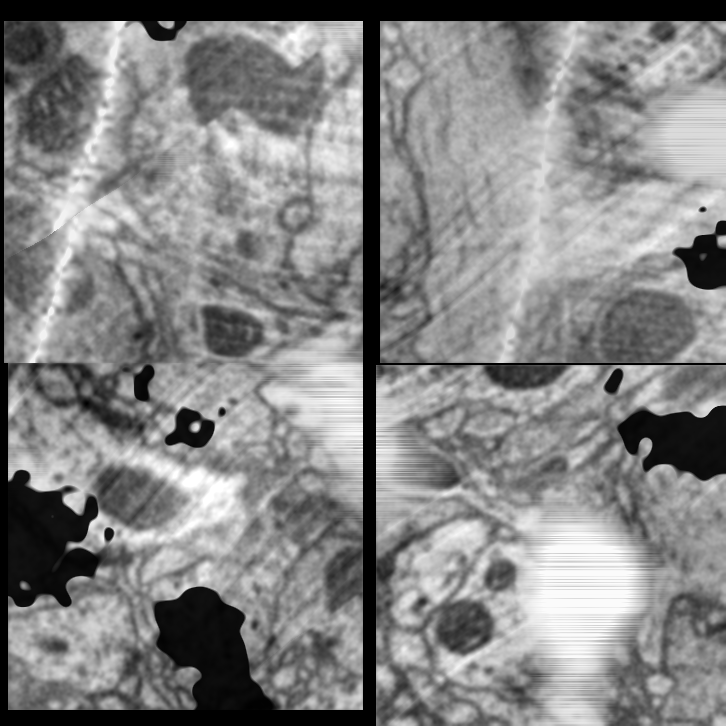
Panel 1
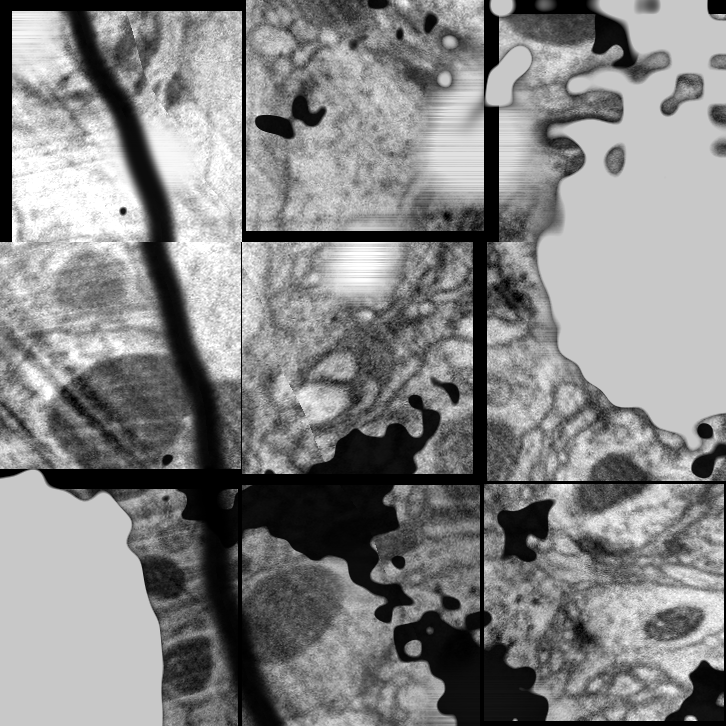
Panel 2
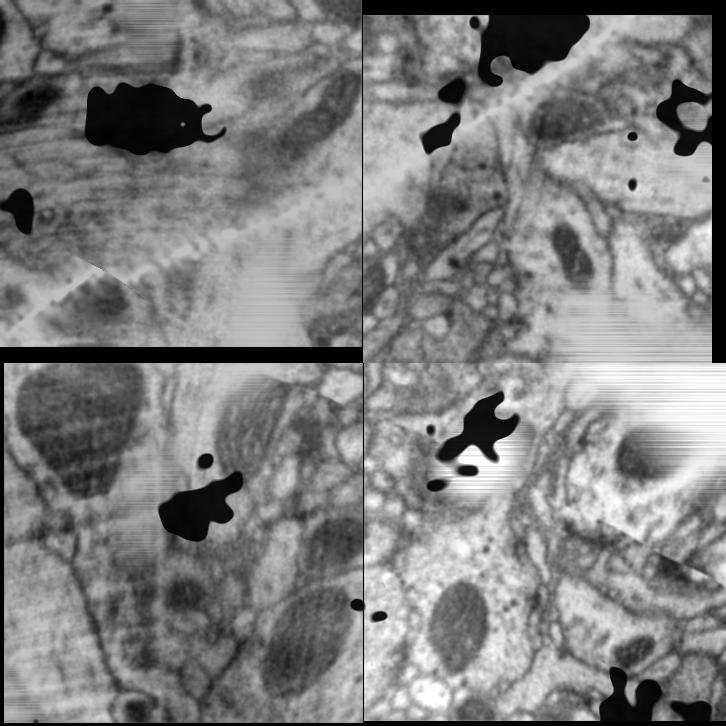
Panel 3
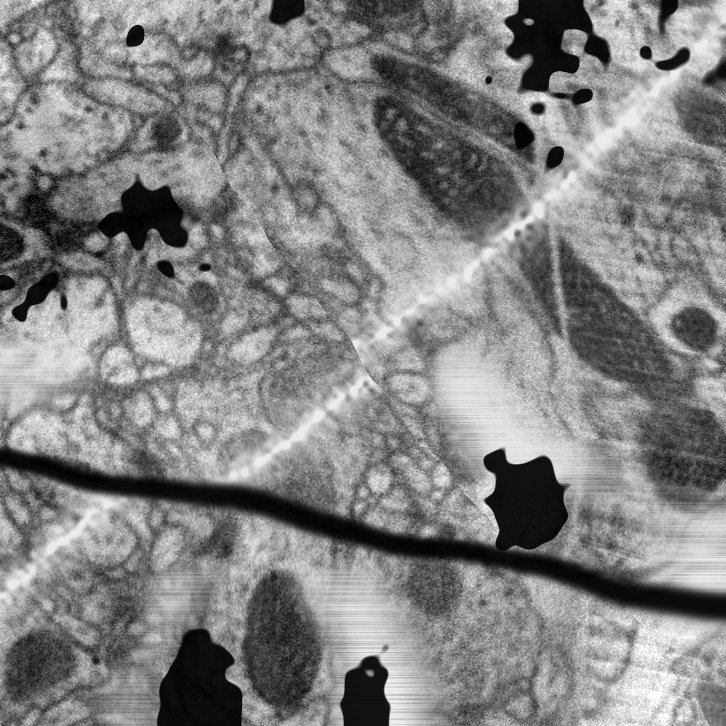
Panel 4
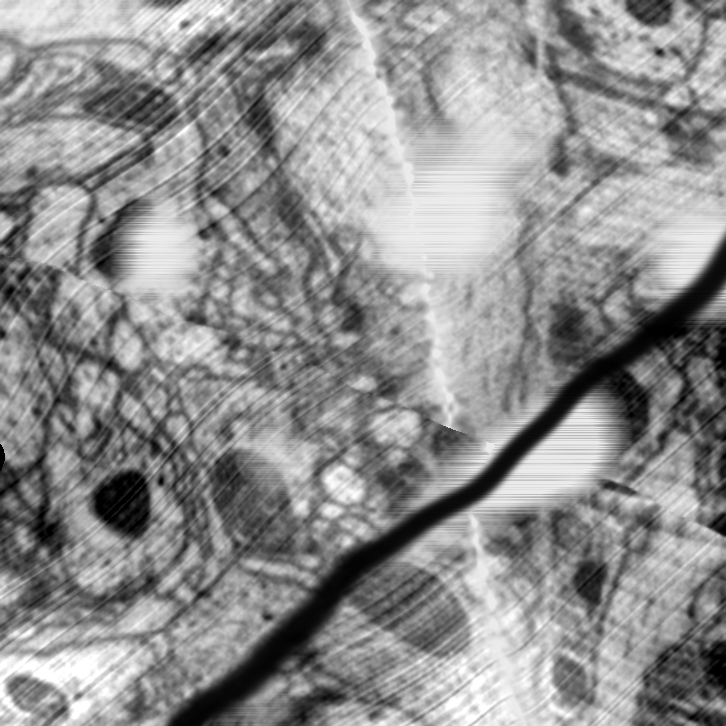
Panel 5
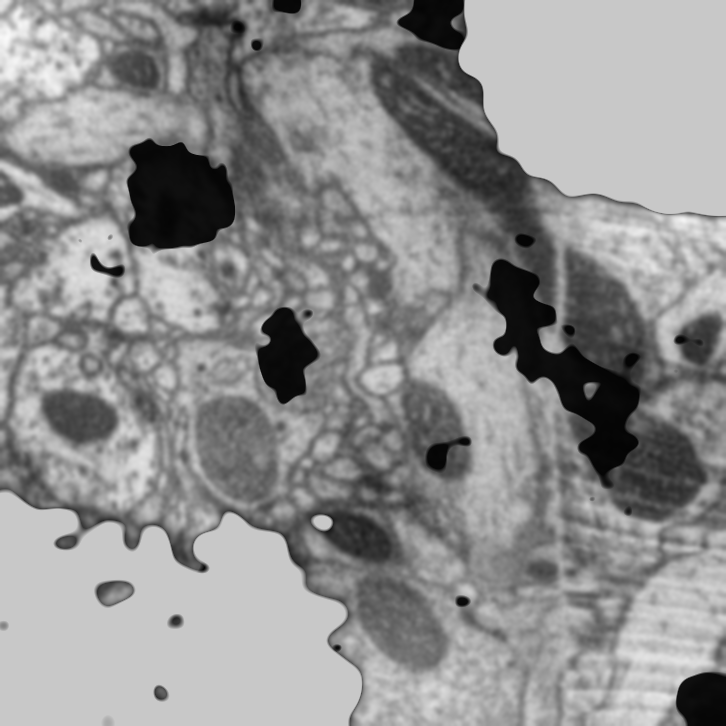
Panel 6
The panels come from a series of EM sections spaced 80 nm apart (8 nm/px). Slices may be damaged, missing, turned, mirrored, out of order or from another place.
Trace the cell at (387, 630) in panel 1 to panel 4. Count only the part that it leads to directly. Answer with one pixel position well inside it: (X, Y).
(117, 365)

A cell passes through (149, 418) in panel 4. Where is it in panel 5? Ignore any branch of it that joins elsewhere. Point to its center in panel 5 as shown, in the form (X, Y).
(156, 400)

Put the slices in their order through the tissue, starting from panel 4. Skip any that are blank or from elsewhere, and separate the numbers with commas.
4, 6, 3, 5, 2, 1

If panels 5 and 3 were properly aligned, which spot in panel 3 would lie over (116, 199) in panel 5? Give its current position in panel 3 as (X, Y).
(581, 220)

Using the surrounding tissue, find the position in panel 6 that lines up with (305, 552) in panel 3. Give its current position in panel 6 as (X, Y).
(379, 535)

